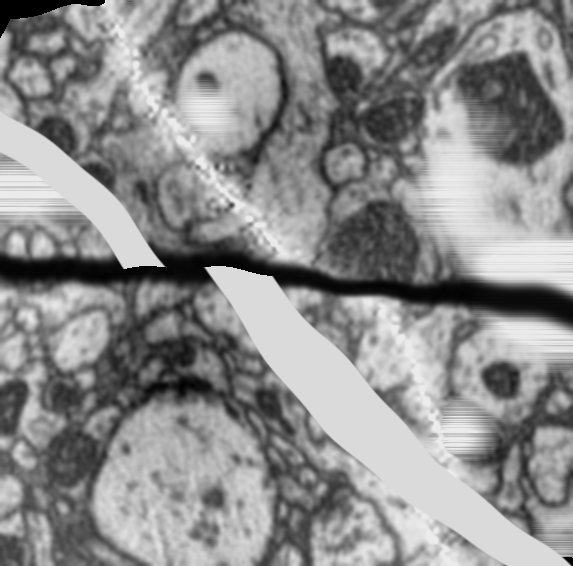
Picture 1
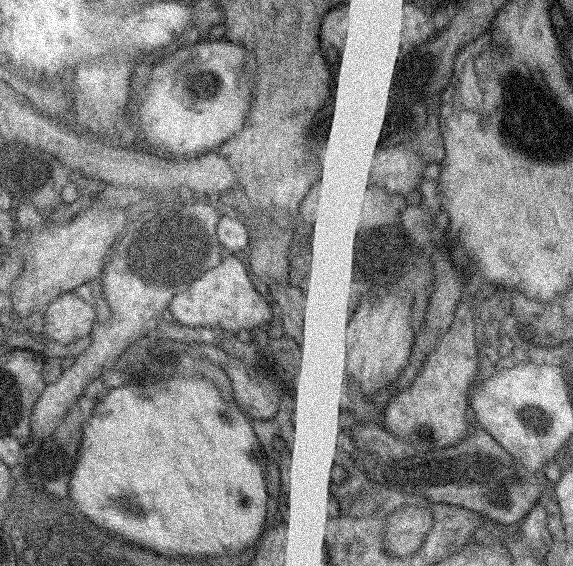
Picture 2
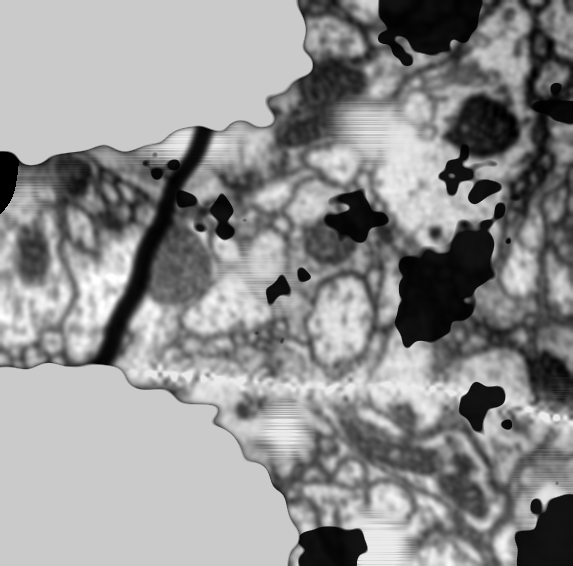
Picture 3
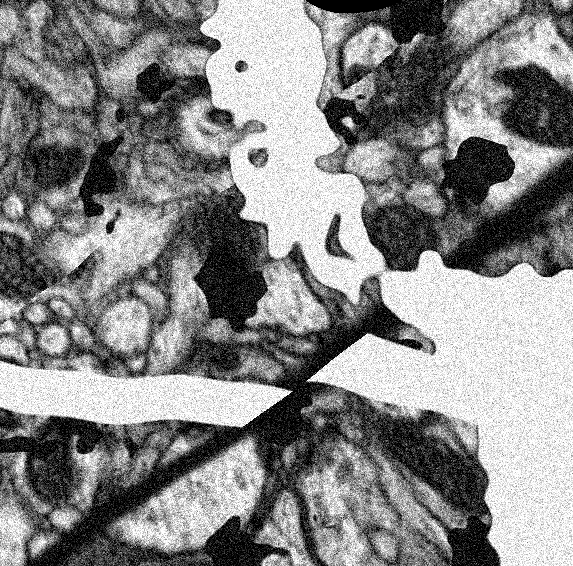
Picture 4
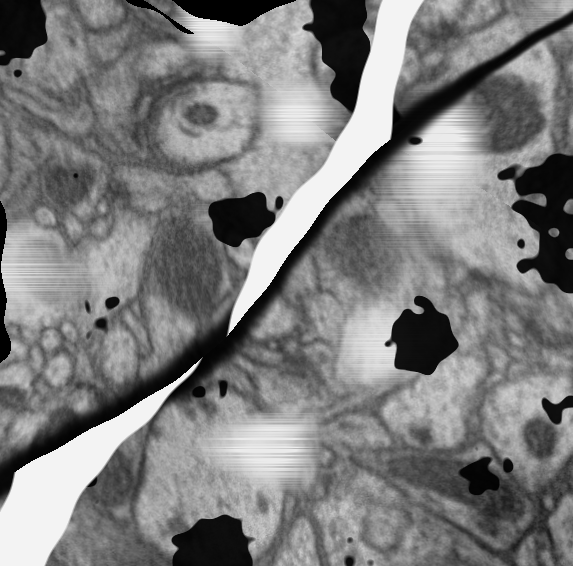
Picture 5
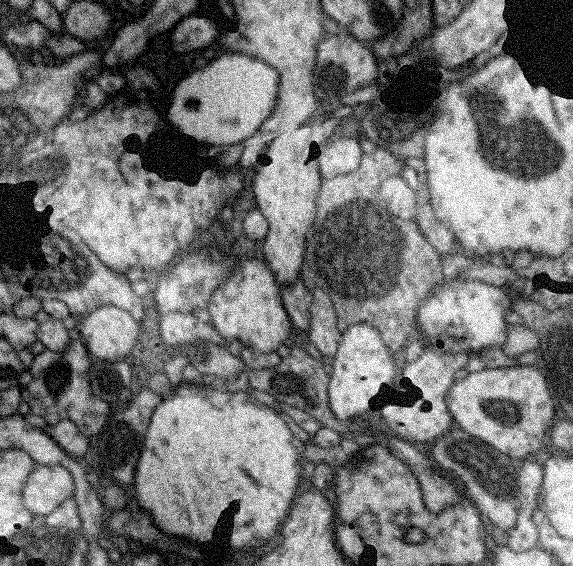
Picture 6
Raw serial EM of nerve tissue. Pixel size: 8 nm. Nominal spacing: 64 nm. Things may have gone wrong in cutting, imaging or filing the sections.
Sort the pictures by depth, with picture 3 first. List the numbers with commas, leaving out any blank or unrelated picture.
3, 2, 5, 4, 1, 6

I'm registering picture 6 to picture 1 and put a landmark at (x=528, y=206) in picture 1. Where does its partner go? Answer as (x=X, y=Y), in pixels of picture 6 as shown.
(x=537, y=211)

